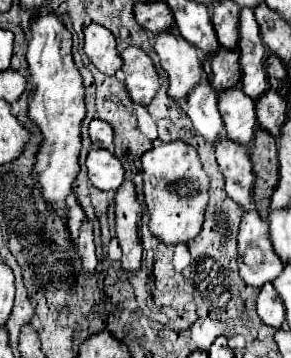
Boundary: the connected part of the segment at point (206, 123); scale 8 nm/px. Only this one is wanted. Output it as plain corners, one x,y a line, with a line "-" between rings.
202,79
188,95
186,95
186,115
190,117
194,129
208,139
208,143
216,145
218,137
224,133
224,125
218,111
218,99
216,89
208,83
208,79

